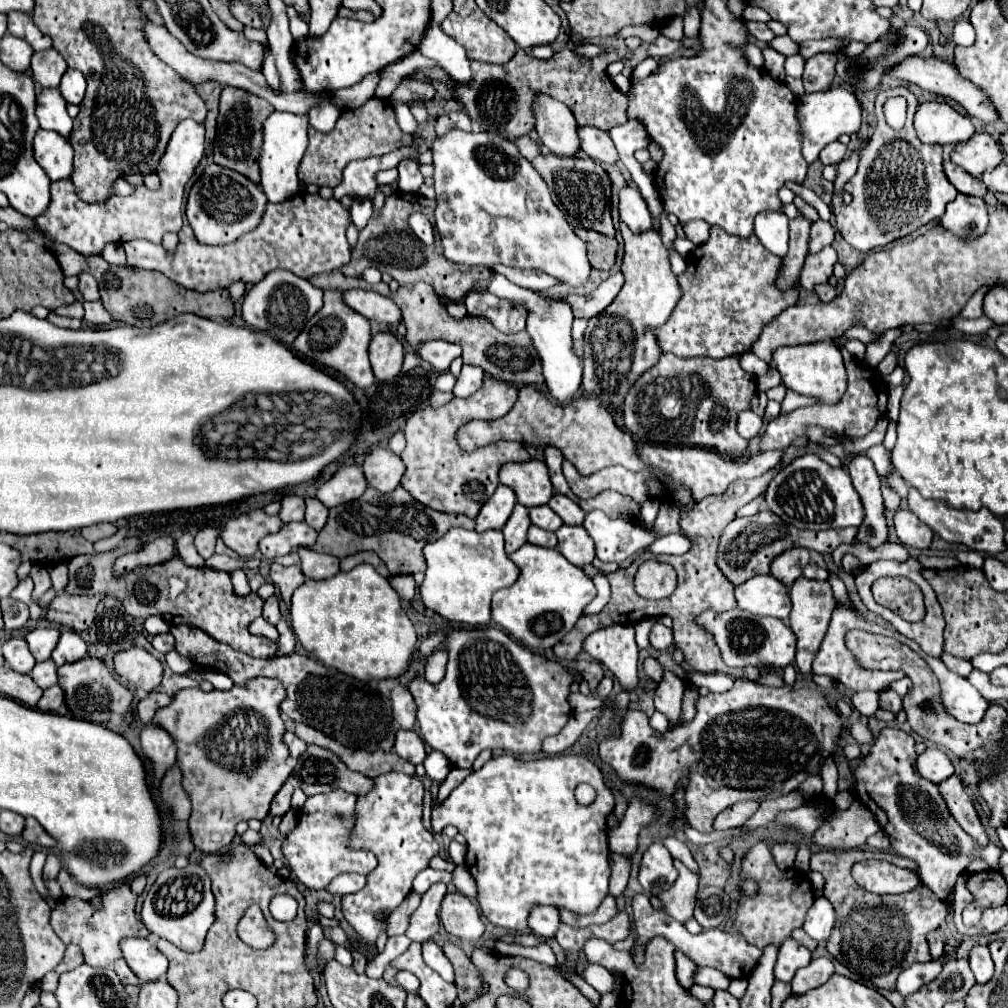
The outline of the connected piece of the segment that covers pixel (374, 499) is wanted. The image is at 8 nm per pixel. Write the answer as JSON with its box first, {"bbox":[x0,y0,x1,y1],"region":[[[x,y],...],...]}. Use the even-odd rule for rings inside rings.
{"bbox":[313,486,475,576],"region":[[[401,486],[393,490],[391,494],[379,494],[377,490],[367,488],[367,492],[355,502],[329,510],[329,520],[325,528],[319,532],[319,538],[313,550],[331,554],[337,558],[347,558],[355,552],[371,550],[385,562],[387,568],[395,568],[395,570],[403,568],[401,572],[391,572],[393,576],[415,574],[425,570],[425,560],[421,554],[423,546],[439,540],[449,528],[455,528],[455,526],[473,530],[475,520],[463,514],[443,514],[427,506],[421,506]],[[411,506],[413,506],[413,518],[411,518]]]}

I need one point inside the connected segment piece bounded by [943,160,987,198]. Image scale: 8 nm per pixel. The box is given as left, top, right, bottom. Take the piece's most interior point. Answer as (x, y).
(966, 184)

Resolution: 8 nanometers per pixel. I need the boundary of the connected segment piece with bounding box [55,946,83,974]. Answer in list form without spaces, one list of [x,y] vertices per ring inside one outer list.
[[[67,946],[67,950],[65,950],[65,958],[63,958],[63,962],[55,968],[55,972],[67,972],[67,970],[73,970],[73,968],[77,968],[77,966],[81,966],[83,964],[83,954],[81,954],[81,950],[79,950],[79,946]]]

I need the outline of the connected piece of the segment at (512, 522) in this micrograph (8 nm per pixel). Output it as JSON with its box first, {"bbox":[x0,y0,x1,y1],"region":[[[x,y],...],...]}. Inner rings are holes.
{"bbox":[503,504,531,554],"region":[[[521,504],[515,506],[511,518],[507,520],[505,528],[503,528],[503,536],[505,536],[505,552],[511,554],[517,548],[521,548],[527,542],[527,530],[531,526],[531,518],[529,518],[529,510]]]}

